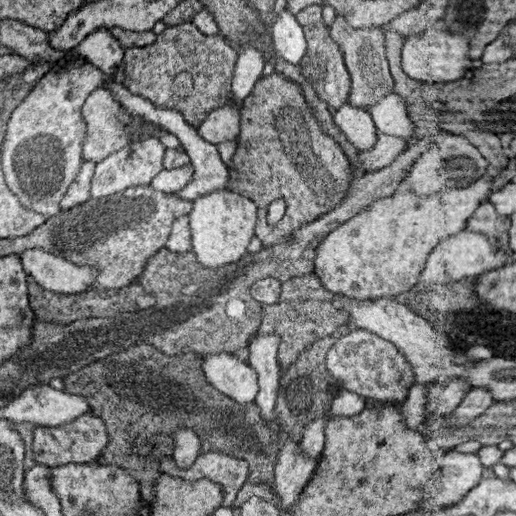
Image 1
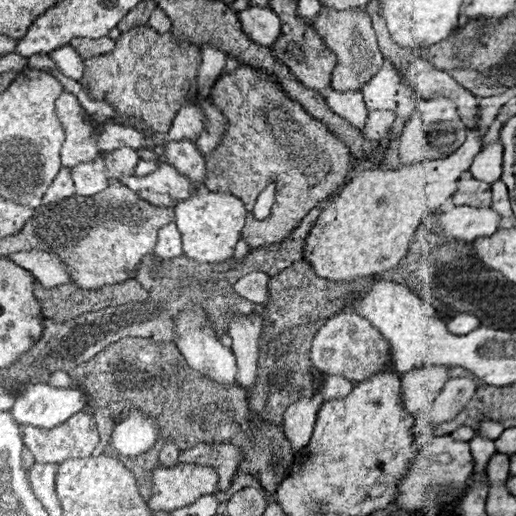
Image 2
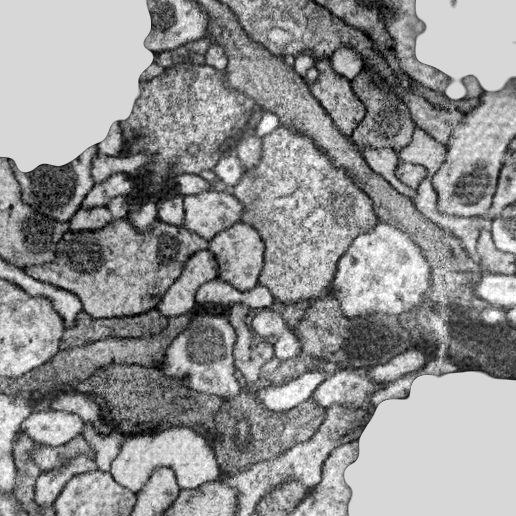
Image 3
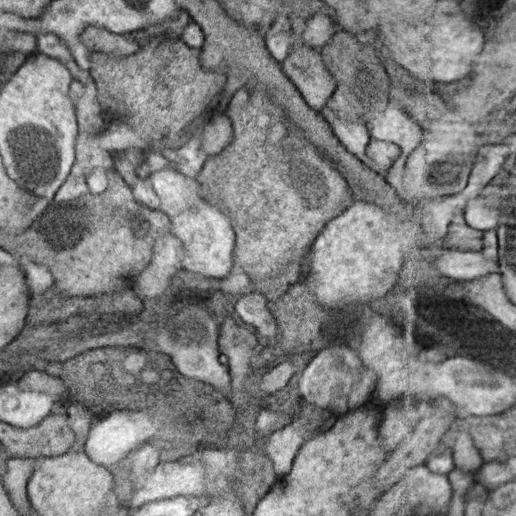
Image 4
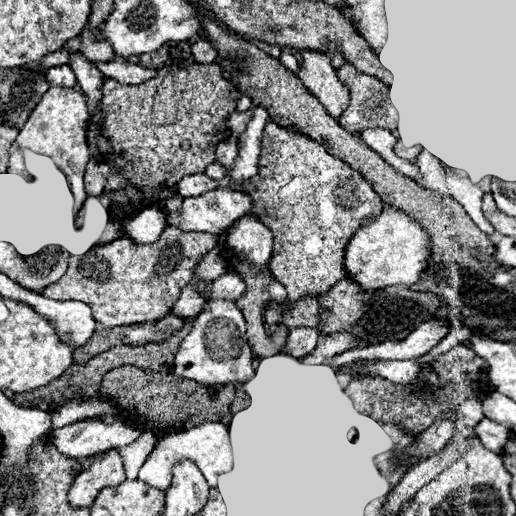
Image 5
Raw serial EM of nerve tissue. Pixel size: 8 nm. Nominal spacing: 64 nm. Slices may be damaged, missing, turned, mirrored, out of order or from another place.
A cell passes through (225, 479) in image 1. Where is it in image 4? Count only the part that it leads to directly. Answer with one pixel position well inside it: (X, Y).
(219, 464)

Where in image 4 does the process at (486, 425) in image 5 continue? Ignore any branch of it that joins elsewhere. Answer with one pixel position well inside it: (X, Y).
(441, 463)

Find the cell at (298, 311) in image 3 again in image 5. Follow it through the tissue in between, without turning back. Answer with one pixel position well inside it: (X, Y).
(307, 313)

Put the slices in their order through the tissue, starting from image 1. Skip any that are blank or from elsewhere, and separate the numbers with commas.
1, 2, 4, 3, 5

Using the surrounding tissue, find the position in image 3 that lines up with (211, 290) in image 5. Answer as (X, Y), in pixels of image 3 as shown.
(201, 294)

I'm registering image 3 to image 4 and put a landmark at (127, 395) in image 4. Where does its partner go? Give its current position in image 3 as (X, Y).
(151, 415)

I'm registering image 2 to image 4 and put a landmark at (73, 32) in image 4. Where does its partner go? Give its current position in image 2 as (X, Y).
(60, 46)

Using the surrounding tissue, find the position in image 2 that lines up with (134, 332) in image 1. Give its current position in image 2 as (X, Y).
(126, 322)

